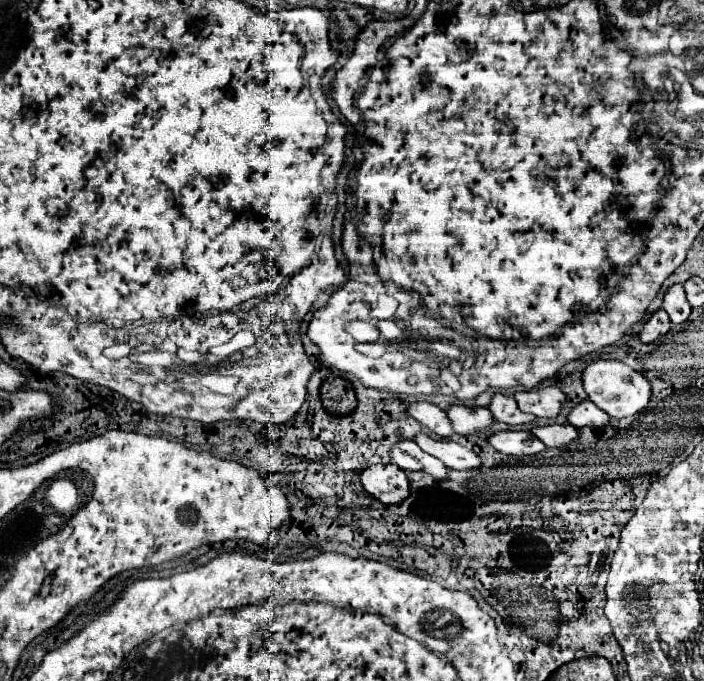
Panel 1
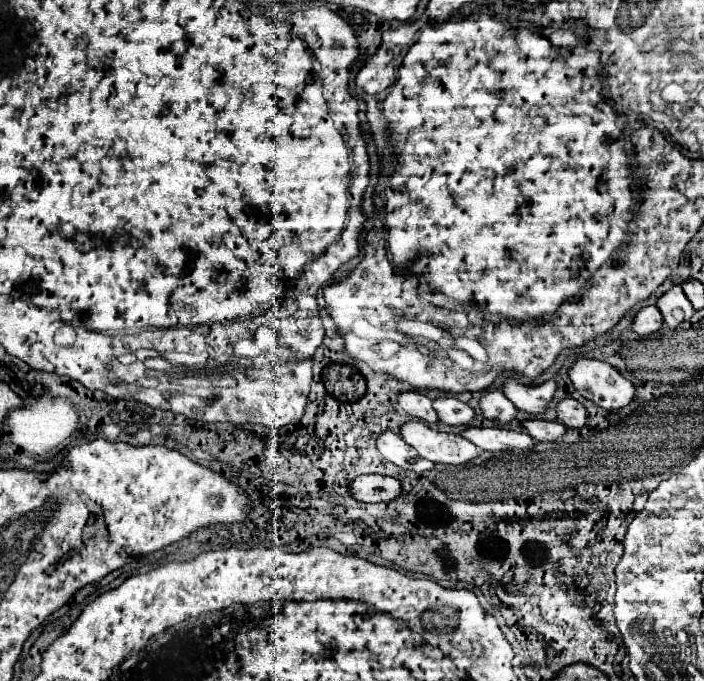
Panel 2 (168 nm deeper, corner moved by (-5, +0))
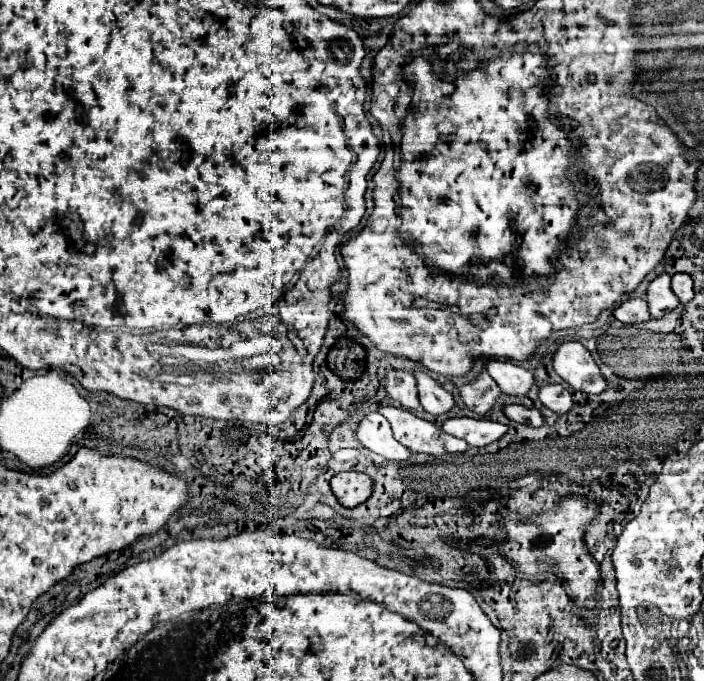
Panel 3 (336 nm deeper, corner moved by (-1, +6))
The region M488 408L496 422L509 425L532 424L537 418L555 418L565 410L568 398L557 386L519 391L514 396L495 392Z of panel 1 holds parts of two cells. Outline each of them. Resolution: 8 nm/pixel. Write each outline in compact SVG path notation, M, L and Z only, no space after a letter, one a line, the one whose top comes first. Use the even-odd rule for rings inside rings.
M544 386L526 391L519 391L514 395L519 410L532 413L538 418L555 418L565 410L568 398L557 386Z
M495 392L491 398L488 408L495 417L496 422L509 425L532 424L538 418L532 413L524 413L519 410L518 403L514 396L504 395L501 392Z

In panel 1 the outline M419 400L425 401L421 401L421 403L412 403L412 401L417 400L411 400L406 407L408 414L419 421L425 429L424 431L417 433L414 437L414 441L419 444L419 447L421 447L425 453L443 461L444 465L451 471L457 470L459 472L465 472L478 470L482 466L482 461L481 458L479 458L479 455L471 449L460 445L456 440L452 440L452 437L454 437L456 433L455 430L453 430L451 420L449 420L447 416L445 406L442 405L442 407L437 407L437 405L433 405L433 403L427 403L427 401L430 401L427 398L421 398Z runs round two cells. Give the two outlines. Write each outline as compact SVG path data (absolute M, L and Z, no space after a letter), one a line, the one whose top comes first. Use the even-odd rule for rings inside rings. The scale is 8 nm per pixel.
M421 398L419 400L425 401L421 401L421 403L412 403L412 401L417 400L409 401L408 406L406 407L408 414L414 417L415 420L419 421L419 423L423 425L422 427L425 431L428 431L428 433L434 435L434 437L452 440L452 437L454 437L456 433L455 430L453 430L451 420L449 420L447 416L445 406L442 405L442 407L437 407L437 405L433 405L433 403L427 403L427 401L430 401L427 398Z
M424 430L417 433L414 441L425 453L443 461L451 471L476 471L482 466L479 455L456 440L436 438Z

